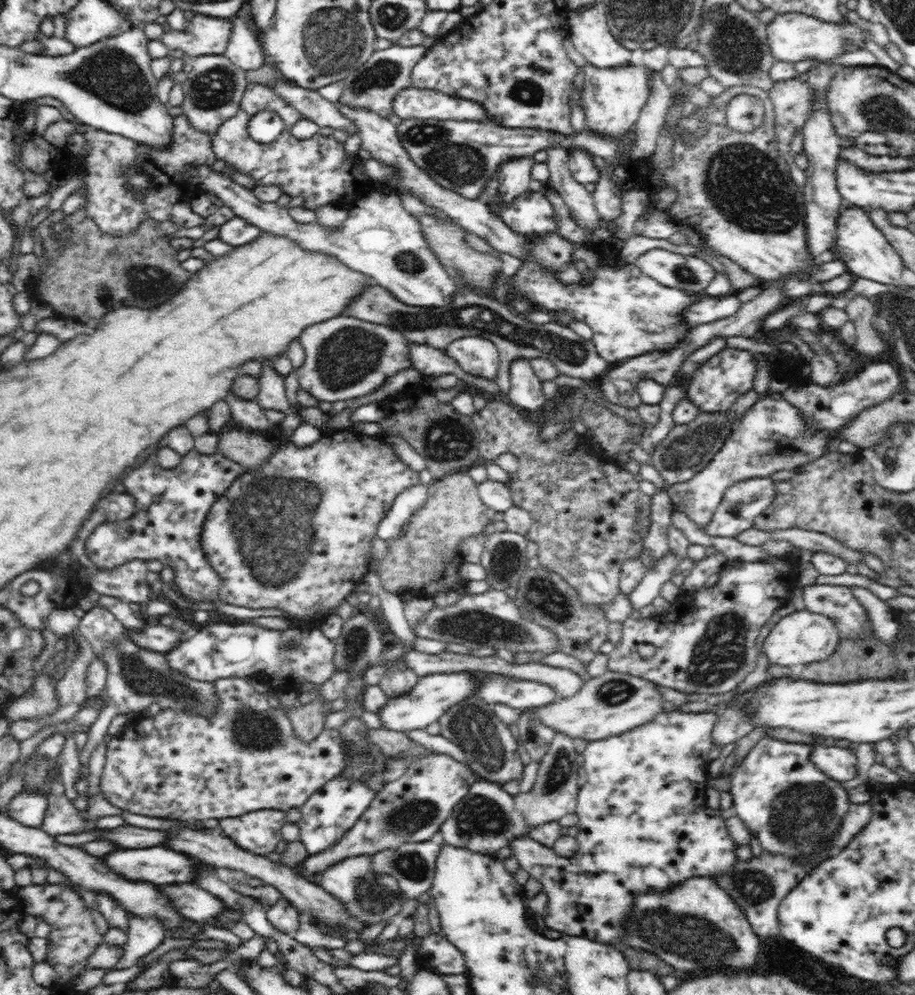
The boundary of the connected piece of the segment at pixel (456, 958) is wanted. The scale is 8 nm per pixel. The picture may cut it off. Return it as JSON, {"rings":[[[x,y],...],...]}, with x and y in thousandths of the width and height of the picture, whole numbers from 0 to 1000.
{"rings":[[[472,938],[459,945],[460,949],[455,955],[458,972],[472,974],[481,980],[507,980],[510,977],[507,960],[487,942]]]}

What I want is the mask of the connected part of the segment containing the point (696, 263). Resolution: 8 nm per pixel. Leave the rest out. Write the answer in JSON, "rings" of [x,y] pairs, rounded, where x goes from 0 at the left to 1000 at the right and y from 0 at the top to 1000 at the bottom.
{"rings":[[[716,249],[706,252],[694,263],[706,277],[730,289],[740,289],[754,295],[766,295],[780,281],[780,269],[756,256],[745,256]]]}

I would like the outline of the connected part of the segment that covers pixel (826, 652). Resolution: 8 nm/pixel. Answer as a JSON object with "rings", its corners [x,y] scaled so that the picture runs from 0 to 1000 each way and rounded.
{"rings":[[[880,612],[870,614],[848,625],[848,629],[842,633],[842,637],[837,639],[833,647],[833,654],[837,656],[843,667],[862,669],[871,673],[887,665],[907,661],[916,649],[917,641],[918,637],[914,628],[907,622]]]}

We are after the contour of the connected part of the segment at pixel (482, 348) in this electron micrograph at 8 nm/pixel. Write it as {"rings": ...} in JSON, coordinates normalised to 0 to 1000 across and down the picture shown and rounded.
{"rings":[[[507,338],[492,344],[484,354],[496,361],[507,373],[541,382],[546,361],[544,352],[532,340]]]}

